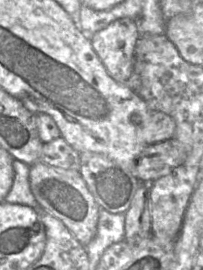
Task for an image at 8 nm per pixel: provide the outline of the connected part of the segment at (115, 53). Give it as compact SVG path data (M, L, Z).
M124 17L90 36L92 47L109 75L130 84L134 72L136 44L141 36L138 21Z

